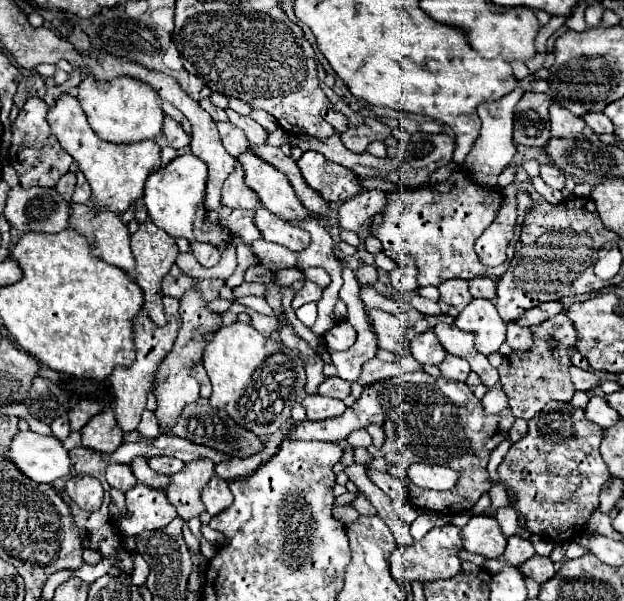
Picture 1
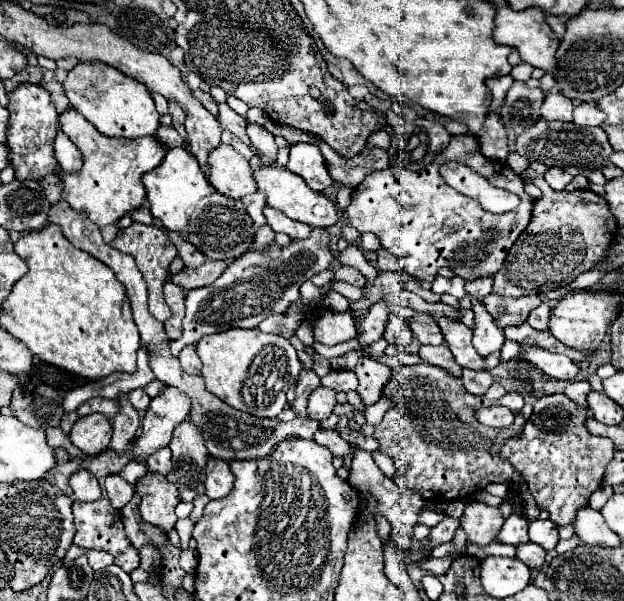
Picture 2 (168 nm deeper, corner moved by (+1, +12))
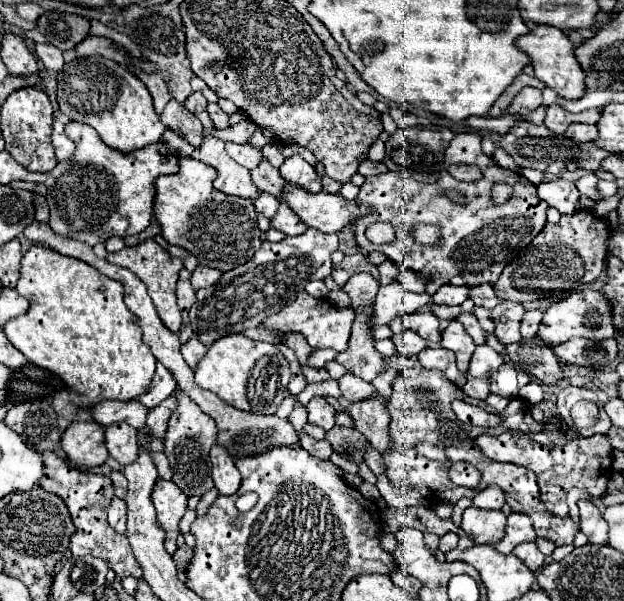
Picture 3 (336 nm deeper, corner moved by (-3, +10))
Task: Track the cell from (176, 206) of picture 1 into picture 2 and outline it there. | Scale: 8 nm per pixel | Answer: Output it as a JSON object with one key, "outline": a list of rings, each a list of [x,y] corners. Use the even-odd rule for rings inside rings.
{"outline":[[[185,148],[167,150],[165,160],[155,170],[143,174],[147,190],[147,204],[151,214],[161,220],[167,230],[177,230],[187,236],[209,260],[235,260],[253,244],[253,222],[245,212],[241,200],[219,194],[203,174],[197,158]]]}

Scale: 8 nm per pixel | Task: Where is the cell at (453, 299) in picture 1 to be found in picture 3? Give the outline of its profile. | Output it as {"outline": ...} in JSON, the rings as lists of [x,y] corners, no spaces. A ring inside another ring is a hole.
{"outline":[[[445,284],[433,294],[433,304],[437,304],[437,306],[441,306],[441,304],[455,306],[455,304],[463,304],[467,298],[469,298],[469,288],[467,286]]]}

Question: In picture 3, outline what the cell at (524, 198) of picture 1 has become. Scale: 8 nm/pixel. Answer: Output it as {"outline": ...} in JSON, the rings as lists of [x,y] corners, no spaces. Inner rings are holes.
{"outline":[[[455,134],[449,150],[445,150],[445,160],[447,166],[451,164],[475,164],[483,170],[485,178],[479,182],[459,182],[449,176],[449,172],[443,172],[441,178],[435,184],[423,184],[411,178],[405,172],[387,172],[381,176],[367,176],[357,200],[361,204],[371,204],[373,212],[365,218],[359,218],[355,222],[355,240],[359,248],[367,252],[383,252],[389,260],[393,260],[399,268],[413,270],[425,278],[453,278],[461,276],[465,280],[465,286],[481,286],[481,284],[495,284],[497,278],[501,276],[501,268],[505,268],[517,252],[521,252],[529,242],[539,234],[545,224],[547,224],[547,204],[537,198],[537,188],[523,178],[517,172],[499,168],[491,156],[485,156],[479,152],[481,148],[481,136],[479,134]],[[493,182],[507,182],[513,186],[513,198],[505,202],[503,206],[493,206],[489,202]],[[455,188],[461,194],[467,196],[469,204],[467,206],[455,206],[441,194],[441,190]],[[375,222],[389,222],[395,228],[395,242],[375,246],[367,242],[365,238],[365,228],[375,224]],[[425,222],[425,224],[435,224],[441,228],[443,240],[439,246],[429,248],[421,246],[411,238],[413,224]]]}

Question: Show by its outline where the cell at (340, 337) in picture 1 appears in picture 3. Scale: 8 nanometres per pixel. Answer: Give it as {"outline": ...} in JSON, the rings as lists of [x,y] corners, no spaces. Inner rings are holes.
{"outline":[[[299,292],[297,298],[285,306],[281,312],[277,312],[275,316],[265,318],[265,322],[259,324],[259,328],[269,328],[269,330],[277,330],[281,334],[291,334],[291,332],[299,332],[305,336],[305,340],[309,342],[309,346],[315,348],[333,348],[337,352],[343,352],[347,348],[349,336],[351,336],[351,326],[355,320],[355,312],[347,306],[347,308],[337,308],[335,304],[331,304],[329,300],[319,300],[309,296],[307,292]]]}

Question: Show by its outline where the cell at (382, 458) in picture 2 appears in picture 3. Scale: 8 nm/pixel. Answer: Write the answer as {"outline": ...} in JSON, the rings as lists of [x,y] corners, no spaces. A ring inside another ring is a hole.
{"outline":[[[381,474],[381,476],[379,476],[377,488],[379,488],[381,496],[385,498],[387,506],[393,506],[393,508],[427,506],[427,500],[425,500],[425,498],[423,498],[419,492],[415,492],[415,490],[401,490],[401,488],[393,486],[385,474]]]}

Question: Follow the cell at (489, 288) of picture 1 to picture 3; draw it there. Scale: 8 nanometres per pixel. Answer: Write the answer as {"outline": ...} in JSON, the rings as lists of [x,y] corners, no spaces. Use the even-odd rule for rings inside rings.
{"outline":[[[489,284],[471,288],[469,298],[475,302],[475,306],[483,306],[483,308],[495,308],[499,304],[499,298],[495,296],[495,292],[493,292],[493,288]]]}

